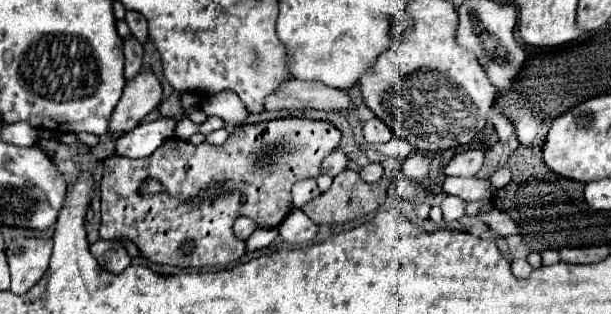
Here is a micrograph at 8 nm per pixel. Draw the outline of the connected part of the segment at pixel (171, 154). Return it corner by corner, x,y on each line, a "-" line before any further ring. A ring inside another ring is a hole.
275,119
275,121
265,121
265,123
253,123
253,125
237,127
237,129
233,129
233,133
229,135
229,139
223,145
209,145
209,143
193,145
193,143
183,141
183,139
169,139
169,141
163,143
163,147
159,147
153,155
149,155
145,159
129,159
129,157
121,157
121,155
111,155
111,157
107,157
103,161
103,179
101,179
101,239
121,239
121,237
127,237
127,239
131,239
139,247
139,253
145,259
153,261
153,263
179,265
179,267
203,267
203,265
227,265
227,263
233,263
233,261
237,261
245,253
245,241
241,241
241,239
237,239
233,235
233,223
239,217
251,217
253,221
257,221
259,227
265,227
265,229
277,227
285,219
285,215
293,209
293,203
291,203
291,187
293,187
293,183
297,183
299,179
305,179
305,177
319,177
321,161
339,145
339,139
341,139
339,129
335,129
327,121
-
147,177
159,179
167,187
167,193
141,197
139,195
139,187
141,187
141,183
-
243,193
247,195
245,203
241,203
241,195
-
183,243
193,243
193,251
189,255
183,253

